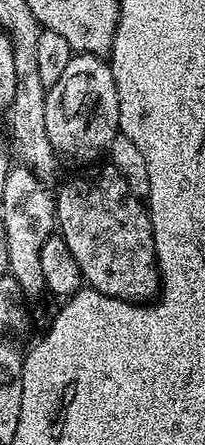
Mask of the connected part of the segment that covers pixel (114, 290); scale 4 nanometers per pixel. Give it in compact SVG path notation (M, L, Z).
M114 171L88 181L75 177L65 182L55 195L57 233L69 243L69 251L73 251L73 259L77 259L77 267L81 267L83 280L90 288L107 299L143 303L154 298L161 289L155 260L155 236L151 214L142 200L132 200L131 213L135 218L127 221L123 214L126 196L123 178Z

